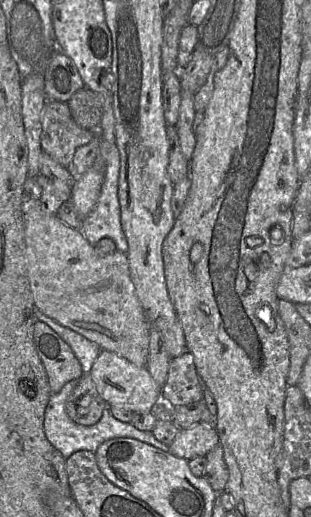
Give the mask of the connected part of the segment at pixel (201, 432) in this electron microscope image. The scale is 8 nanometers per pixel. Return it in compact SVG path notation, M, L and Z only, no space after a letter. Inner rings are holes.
M201 421L191 427L180 429L169 445L169 452L176 457L190 460L205 456L218 443L219 437L213 424Z

